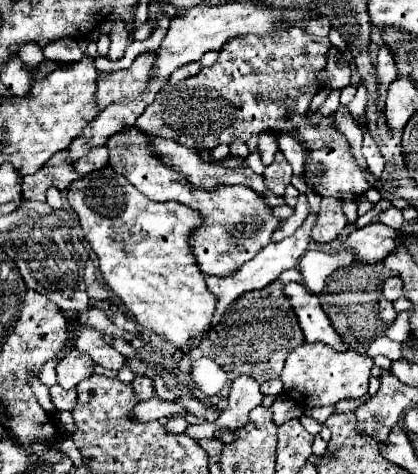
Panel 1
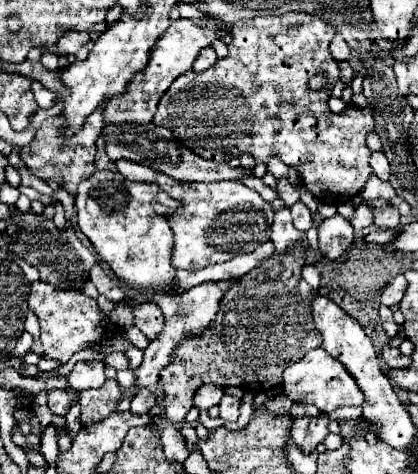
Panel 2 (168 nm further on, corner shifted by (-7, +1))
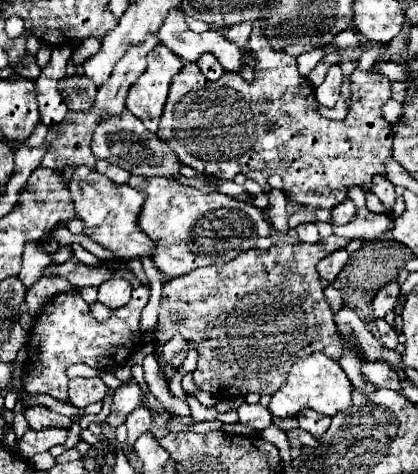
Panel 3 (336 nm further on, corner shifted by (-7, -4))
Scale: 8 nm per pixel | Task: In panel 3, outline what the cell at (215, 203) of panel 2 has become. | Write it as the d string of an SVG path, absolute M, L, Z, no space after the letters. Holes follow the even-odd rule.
M132 175L128 185L148 193L148 201L142 205L138 225L156 243L152 261L162 273L170 277L186 275L198 267L232 261L242 251L254 249L258 237L270 237L272 227L264 219L264 213L250 203L232 201L222 193L202 193L166 177ZM224 229L226 237L222 237Z

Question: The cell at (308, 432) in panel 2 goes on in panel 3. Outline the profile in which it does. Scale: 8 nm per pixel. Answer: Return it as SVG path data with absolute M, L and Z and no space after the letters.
M304 409L300 411L300 415L296 415L298 423L302 429L306 429L308 433L312 433L316 439L320 439L326 429L330 427L330 417L326 415L320 415L318 411L312 411L312 409Z

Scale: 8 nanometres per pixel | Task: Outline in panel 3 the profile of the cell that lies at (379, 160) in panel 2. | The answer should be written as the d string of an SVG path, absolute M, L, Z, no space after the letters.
M376 175L374 181L372 181L372 189L370 189L378 199L380 203L386 207L386 213L392 215L394 211L394 203L396 203L396 193L394 193L394 185L382 177L382 175Z

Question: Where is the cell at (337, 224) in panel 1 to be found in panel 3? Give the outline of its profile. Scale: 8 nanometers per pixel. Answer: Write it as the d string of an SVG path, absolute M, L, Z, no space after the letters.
M338 249L338 251L330 253L328 257L324 257L316 265L316 269L318 269L318 273L320 273L322 279L326 279L328 283L334 283L336 275L342 271L342 267L348 263L348 259L350 259L350 255L346 253L346 249Z

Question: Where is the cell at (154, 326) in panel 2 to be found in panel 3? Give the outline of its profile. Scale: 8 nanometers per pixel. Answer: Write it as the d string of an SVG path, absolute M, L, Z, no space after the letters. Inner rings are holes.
M330 235L316 245L276 241L268 251L244 251L228 263L200 267L176 277L164 283L156 337L160 343L166 343L168 337L180 333L198 349L194 381L214 397L234 399L248 393L272 395L284 385L290 367L298 359L316 351L334 361L340 359L340 335L318 283L316 263L348 243L350 239L338 235ZM214 331L216 339L208 339ZM216 353L222 353L226 361L220 361Z

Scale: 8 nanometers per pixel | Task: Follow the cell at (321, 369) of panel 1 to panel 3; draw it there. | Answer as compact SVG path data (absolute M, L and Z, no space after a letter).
M312 353L298 363L292 365L286 383L272 395L272 401L268 405L272 415L278 417L292 417L300 413L302 409L316 409L318 413L324 413L328 417L336 415L338 411L344 411L352 405L352 383L348 383L348 377L344 375L344 369L338 367L336 361L328 359L322 353Z

